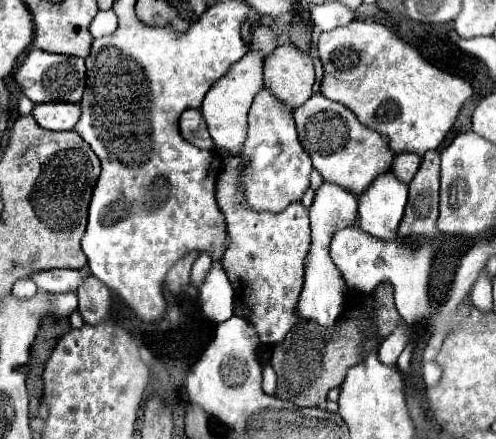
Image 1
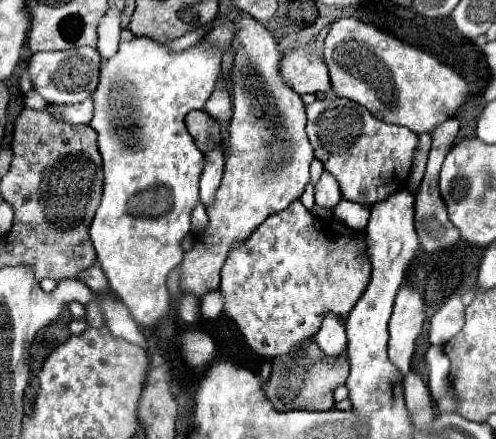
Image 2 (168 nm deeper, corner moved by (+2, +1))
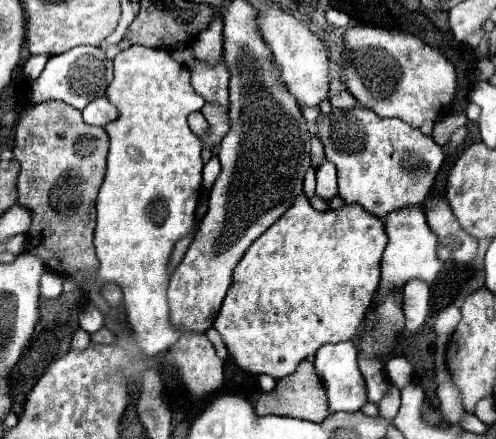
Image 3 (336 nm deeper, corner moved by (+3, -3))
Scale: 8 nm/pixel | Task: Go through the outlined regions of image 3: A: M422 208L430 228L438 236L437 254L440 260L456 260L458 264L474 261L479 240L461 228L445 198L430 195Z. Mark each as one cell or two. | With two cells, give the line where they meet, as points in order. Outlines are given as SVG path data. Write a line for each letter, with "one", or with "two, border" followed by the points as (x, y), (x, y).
A: one

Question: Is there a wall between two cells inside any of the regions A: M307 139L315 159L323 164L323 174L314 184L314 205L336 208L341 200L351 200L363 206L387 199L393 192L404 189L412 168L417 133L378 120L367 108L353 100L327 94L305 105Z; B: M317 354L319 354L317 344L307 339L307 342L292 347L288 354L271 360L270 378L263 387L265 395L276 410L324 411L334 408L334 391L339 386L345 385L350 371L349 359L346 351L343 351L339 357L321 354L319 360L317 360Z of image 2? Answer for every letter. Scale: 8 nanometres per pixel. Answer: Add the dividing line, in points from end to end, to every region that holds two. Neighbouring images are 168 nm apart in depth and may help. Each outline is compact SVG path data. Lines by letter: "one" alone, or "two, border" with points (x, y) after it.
A: two, border (323, 171), (328, 171), (334, 177), (344, 198)
B: one

